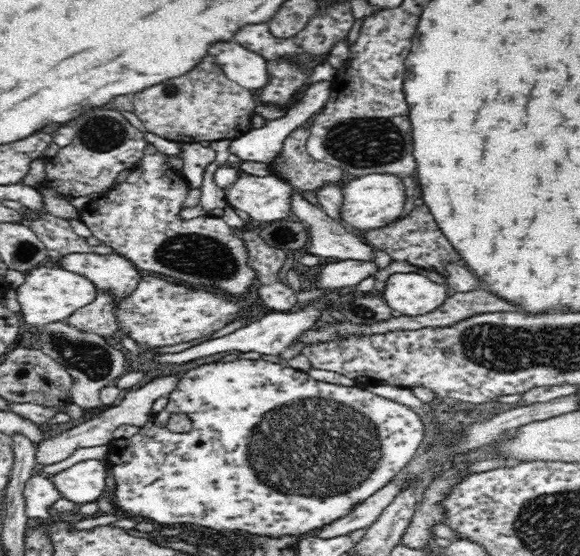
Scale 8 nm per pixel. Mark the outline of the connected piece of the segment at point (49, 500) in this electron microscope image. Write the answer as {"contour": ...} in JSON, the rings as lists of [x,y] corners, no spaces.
{"contour":[[[40,473],[29,477],[23,492],[26,515],[30,519],[47,518],[54,502],[57,502],[61,497],[60,491],[45,475]]]}

